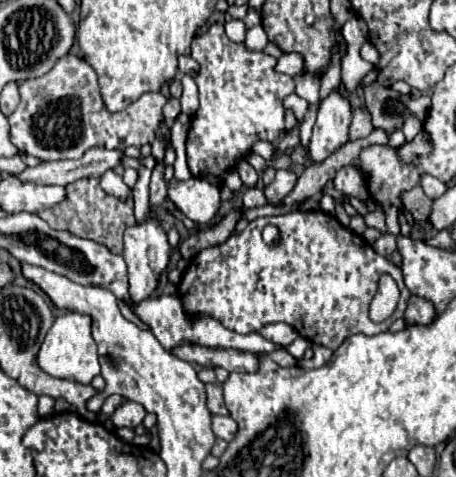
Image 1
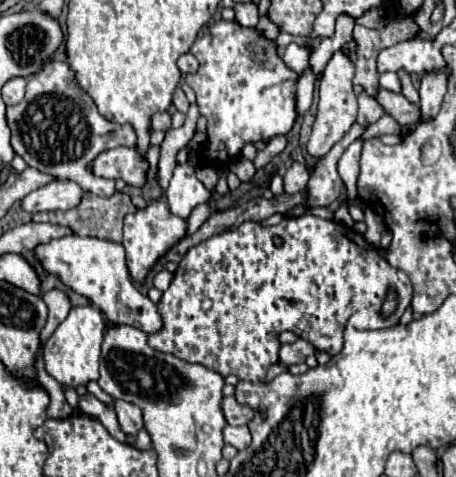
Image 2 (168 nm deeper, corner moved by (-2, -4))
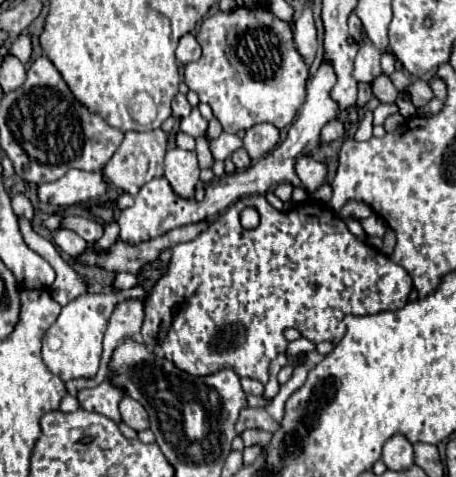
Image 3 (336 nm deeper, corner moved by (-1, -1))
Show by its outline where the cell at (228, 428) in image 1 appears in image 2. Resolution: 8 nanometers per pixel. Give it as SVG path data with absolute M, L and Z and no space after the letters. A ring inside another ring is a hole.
M226 426L224 428L224 442L232 444L238 450L246 450L252 442L248 426Z

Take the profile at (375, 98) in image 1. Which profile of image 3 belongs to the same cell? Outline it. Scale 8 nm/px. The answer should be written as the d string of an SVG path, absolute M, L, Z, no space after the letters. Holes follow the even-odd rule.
M423 79L413 81L413 83L405 89L405 95L407 95L407 99L409 99L415 107L425 105L425 103L433 97L433 93L431 93L431 89L429 89L429 83L423 81Z

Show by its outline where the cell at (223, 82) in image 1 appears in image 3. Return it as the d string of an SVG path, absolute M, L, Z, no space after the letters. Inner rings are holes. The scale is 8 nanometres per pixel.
M243 7L231 13L219 11L211 15L203 21L195 37L203 47L203 55L199 61L185 65L185 83L199 95L199 101L211 105L213 115L219 119L225 133L239 133L241 129L251 129L257 123L271 123L277 129L283 129L295 119L299 107L305 101L305 83L309 69L295 47L289 23L279 21L265 7Z

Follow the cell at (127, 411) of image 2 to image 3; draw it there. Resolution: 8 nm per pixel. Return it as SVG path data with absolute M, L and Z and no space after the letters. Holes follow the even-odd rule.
M123 397L121 403L119 403L119 409L121 409L123 423L129 425L131 429L135 429L135 431L143 431L143 429L149 427L147 411L145 411L143 405L137 403L135 399L131 399L131 397Z

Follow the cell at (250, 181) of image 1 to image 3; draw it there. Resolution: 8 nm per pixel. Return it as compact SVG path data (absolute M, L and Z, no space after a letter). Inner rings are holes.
M237 149L237 151L231 155L231 161L235 163L237 171L247 169L247 167L251 165L251 159L249 159L249 155L247 155L247 151L245 151L245 149Z

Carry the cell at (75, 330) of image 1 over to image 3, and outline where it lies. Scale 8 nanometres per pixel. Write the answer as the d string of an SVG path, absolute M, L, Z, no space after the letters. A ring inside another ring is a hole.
M134 286L128 290L111 293L111 295L85 293L85 295L79 295L77 299L73 299L69 305L65 305L61 309L59 319L47 329L47 333L43 337L43 351L41 353L43 353L43 361L49 367L49 371L53 375L61 377L63 381L81 379L81 377L85 377L85 379L95 377L97 369L99 369L101 351L103 351L103 347L101 347L103 335L105 335L107 321L109 321L113 307L121 299L142 298L144 295L145 291L142 287Z

